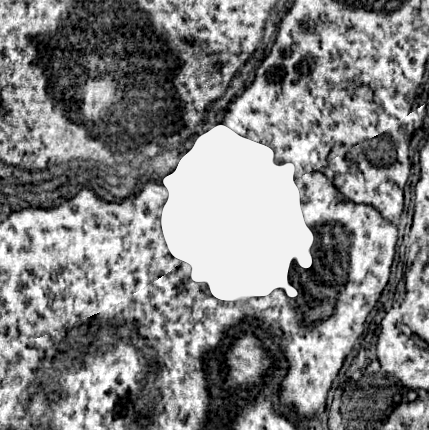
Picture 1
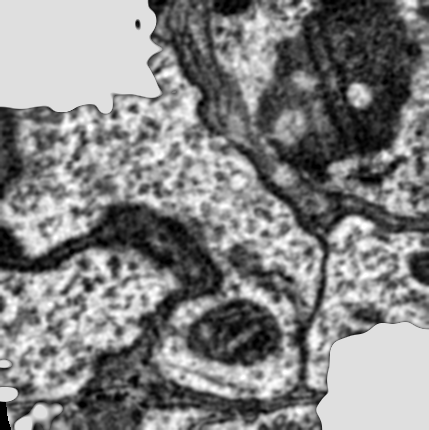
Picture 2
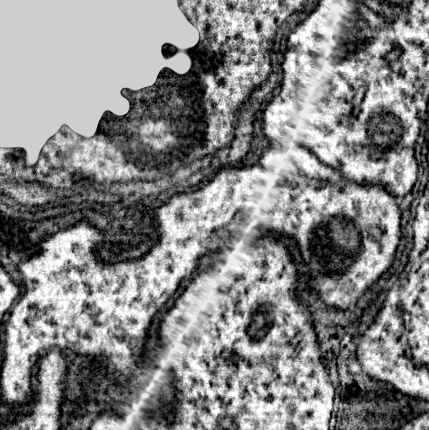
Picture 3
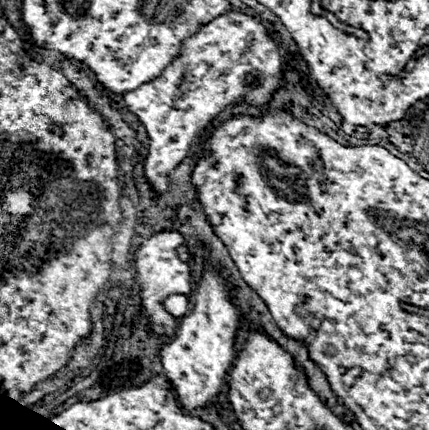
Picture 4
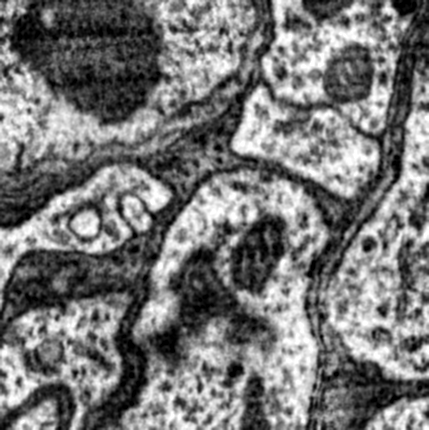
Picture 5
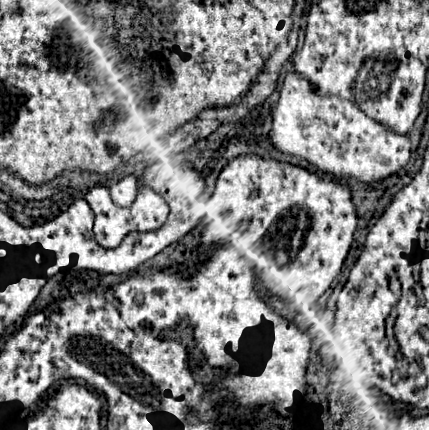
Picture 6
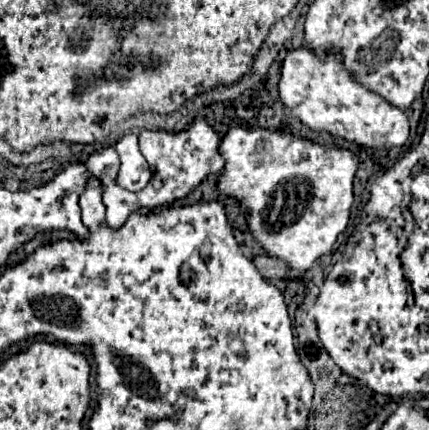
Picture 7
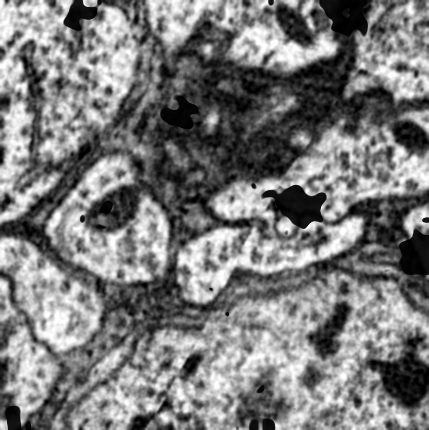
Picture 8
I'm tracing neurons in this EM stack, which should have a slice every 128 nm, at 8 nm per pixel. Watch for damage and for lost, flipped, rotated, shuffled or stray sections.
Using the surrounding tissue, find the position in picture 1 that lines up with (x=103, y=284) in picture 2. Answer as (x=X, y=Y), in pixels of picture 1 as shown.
(x=232, y=363)

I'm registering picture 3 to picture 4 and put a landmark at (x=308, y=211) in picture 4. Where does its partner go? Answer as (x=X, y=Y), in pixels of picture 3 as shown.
(x=248, y=337)

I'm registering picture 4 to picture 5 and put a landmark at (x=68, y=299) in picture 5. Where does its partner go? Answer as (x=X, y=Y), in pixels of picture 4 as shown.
(x=226, y=350)

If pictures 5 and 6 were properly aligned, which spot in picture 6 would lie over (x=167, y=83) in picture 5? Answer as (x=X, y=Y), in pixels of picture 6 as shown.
(x=190, y=86)

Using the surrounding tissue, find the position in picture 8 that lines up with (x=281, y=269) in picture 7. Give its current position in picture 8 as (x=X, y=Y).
(x=149, y=132)

